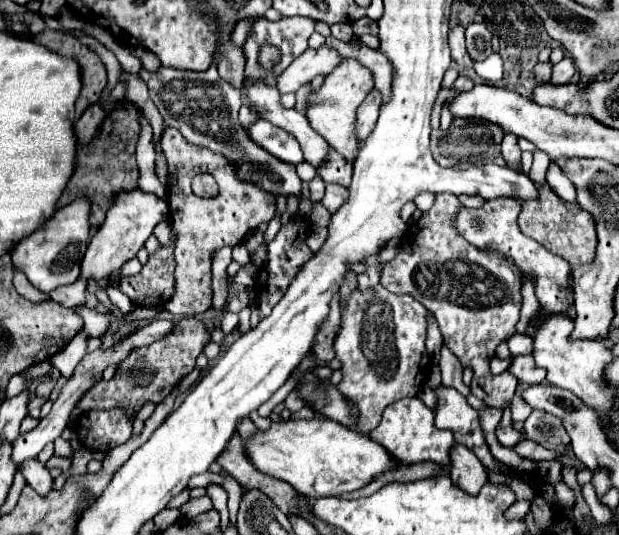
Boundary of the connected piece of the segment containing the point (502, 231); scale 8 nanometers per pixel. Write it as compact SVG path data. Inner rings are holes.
M501 197L495 201L485 201L485 205L479 209L467 209L467 207L459 209L459 213L453 219L453 227L461 237L465 237L477 249L487 249L487 251L495 251L503 255L521 271L525 281L533 279L535 295L543 309L563 313L573 303L573 291L567 285L571 267L567 265L567 261L563 261L561 257L555 257L553 253L543 249L543 245L539 245L537 241L533 241L531 237L519 231L517 227L519 211L521 211L521 201ZM475 221L479 221L481 227L475 227Z

